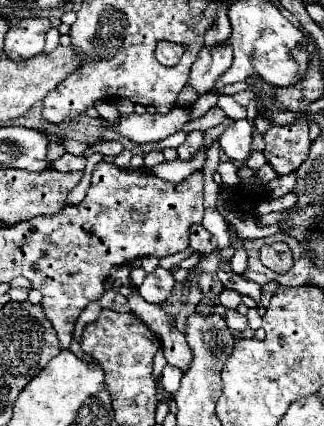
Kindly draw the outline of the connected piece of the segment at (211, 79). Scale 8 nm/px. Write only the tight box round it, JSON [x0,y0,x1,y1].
[187,43,233,95]

